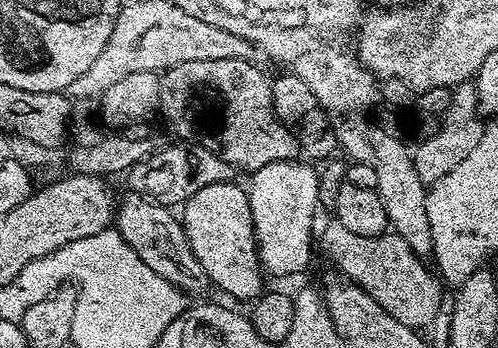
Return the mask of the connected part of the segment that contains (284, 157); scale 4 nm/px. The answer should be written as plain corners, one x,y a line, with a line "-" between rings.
240,57
204,59
180,63
160,77
160,113
174,128
178,136
175,138
203,145
238,171
253,171
268,163
293,161
299,156
298,139
291,126
274,115
271,78
265,77
252,62

